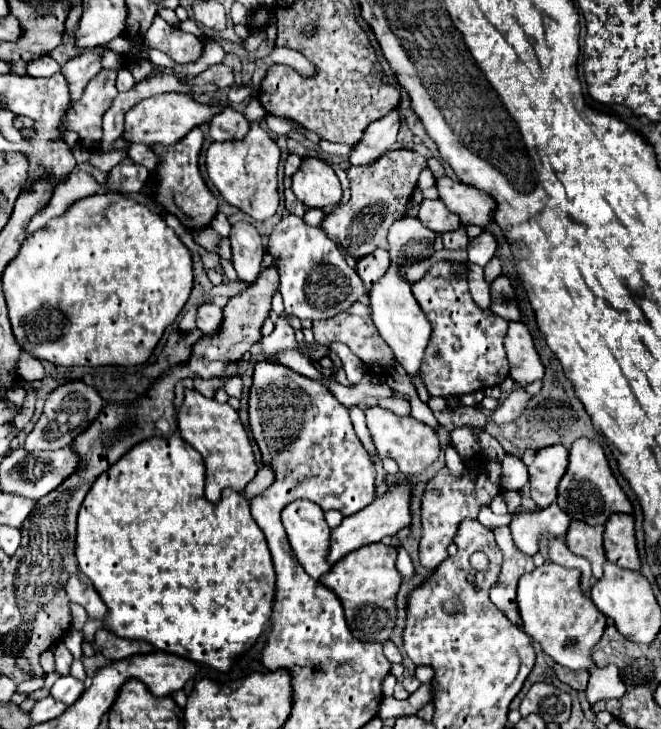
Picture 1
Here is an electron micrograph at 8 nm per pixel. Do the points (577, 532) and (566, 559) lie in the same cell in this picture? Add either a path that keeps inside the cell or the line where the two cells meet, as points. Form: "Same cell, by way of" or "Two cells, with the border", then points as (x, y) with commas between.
Two cells, with the border (564, 537), (568, 549), (574, 555), (579, 555), (581, 558), (587, 559), (589, 561), (589, 566), (591, 566), (591, 572), (594, 580)

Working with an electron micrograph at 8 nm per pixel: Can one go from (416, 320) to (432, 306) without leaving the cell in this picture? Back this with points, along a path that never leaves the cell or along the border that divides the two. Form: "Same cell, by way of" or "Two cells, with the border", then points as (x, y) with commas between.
Two cells, with the border (413, 284), (412, 293), (431, 325), (431, 335), (426, 347), (426, 357), (422, 359), (419, 372)

